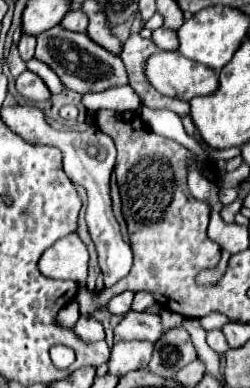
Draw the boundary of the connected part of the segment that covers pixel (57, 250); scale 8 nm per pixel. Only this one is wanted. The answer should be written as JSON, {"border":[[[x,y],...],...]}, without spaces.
{"border":[[[67,235],[51,245],[39,261],[40,272],[49,278],[73,280],[79,286],[86,285],[89,253],[79,235]]]}

